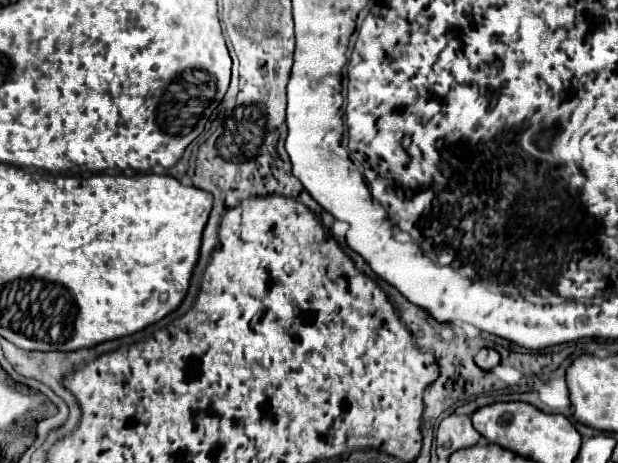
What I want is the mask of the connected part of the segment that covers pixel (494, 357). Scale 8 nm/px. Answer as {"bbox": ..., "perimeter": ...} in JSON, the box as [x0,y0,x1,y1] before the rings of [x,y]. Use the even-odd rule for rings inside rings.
{"bbox":[474,347,500,371],"perimeter":[[[484,347],[484,349],[478,351],[478,355],[474,357],[474,361],[476,361],[476,365],[478,365],[480,369],[490,371],[492,367],[496,367],[496,365],[500,363],[500,355],[498,355],[496,349],[488,349],[488,347]]]}

